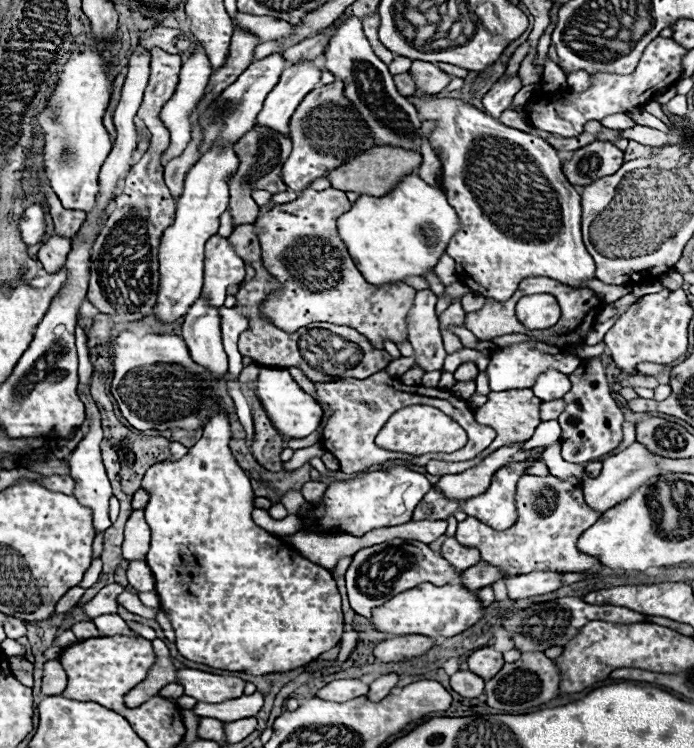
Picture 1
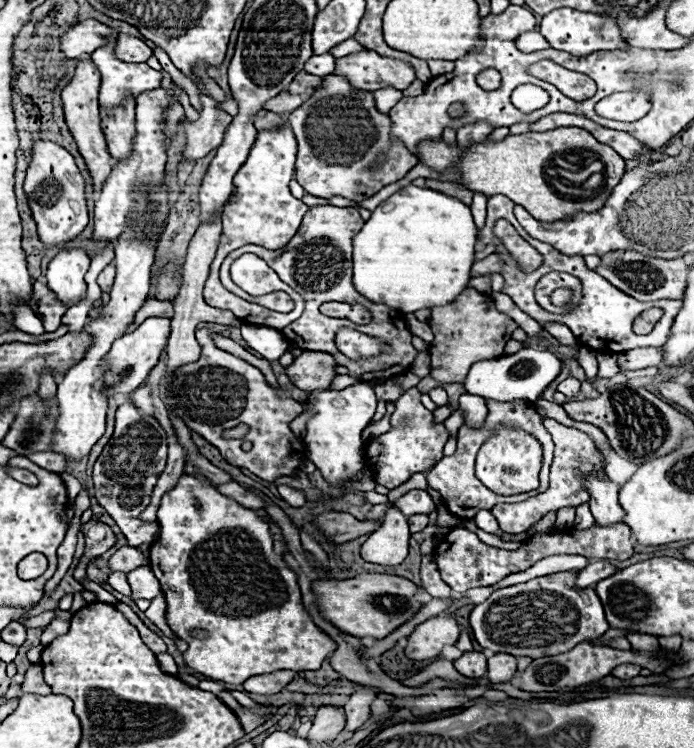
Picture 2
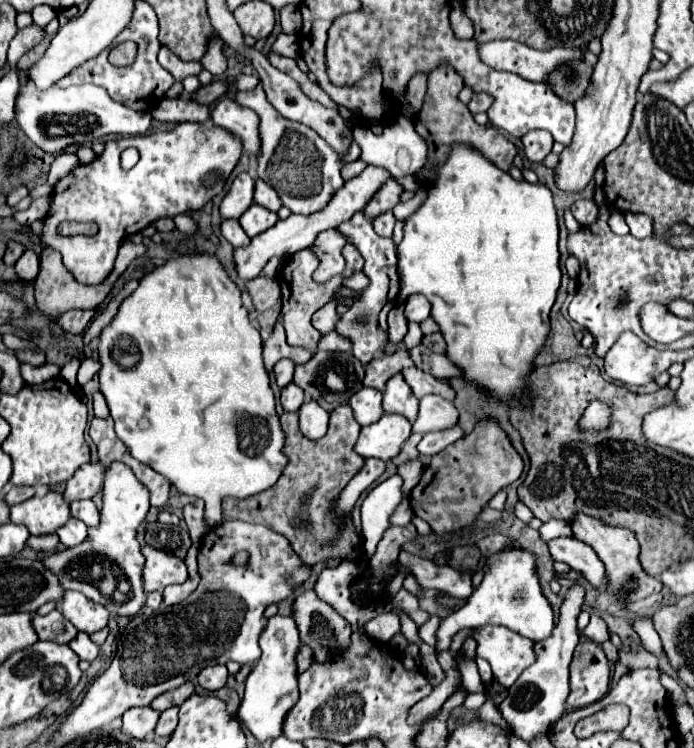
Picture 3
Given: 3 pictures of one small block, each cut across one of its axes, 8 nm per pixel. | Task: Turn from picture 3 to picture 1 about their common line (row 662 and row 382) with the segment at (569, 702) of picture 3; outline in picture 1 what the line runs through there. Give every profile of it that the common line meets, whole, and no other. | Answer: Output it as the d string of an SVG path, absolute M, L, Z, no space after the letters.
M584 358L582 364L572 372L572 390L562 396L566 402L558 422L562 426L562 458L572 464L584 464L612 452L622 440L624 416L610 396L610 384L604 374L600 358Z

